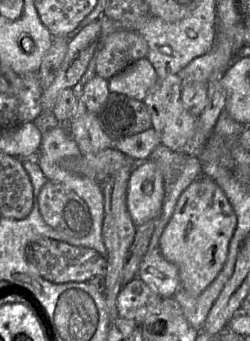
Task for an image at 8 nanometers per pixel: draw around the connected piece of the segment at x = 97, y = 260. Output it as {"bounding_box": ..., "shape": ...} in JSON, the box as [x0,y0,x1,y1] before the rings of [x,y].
{"bounding_box":[26,238,106,283],"shape":[[[38,238],[26,246],[26,259],[42,277],[54,283],[88,282],[95,275],[106,275],[105,256],[92,248],[75,246],[53,238]]]}

